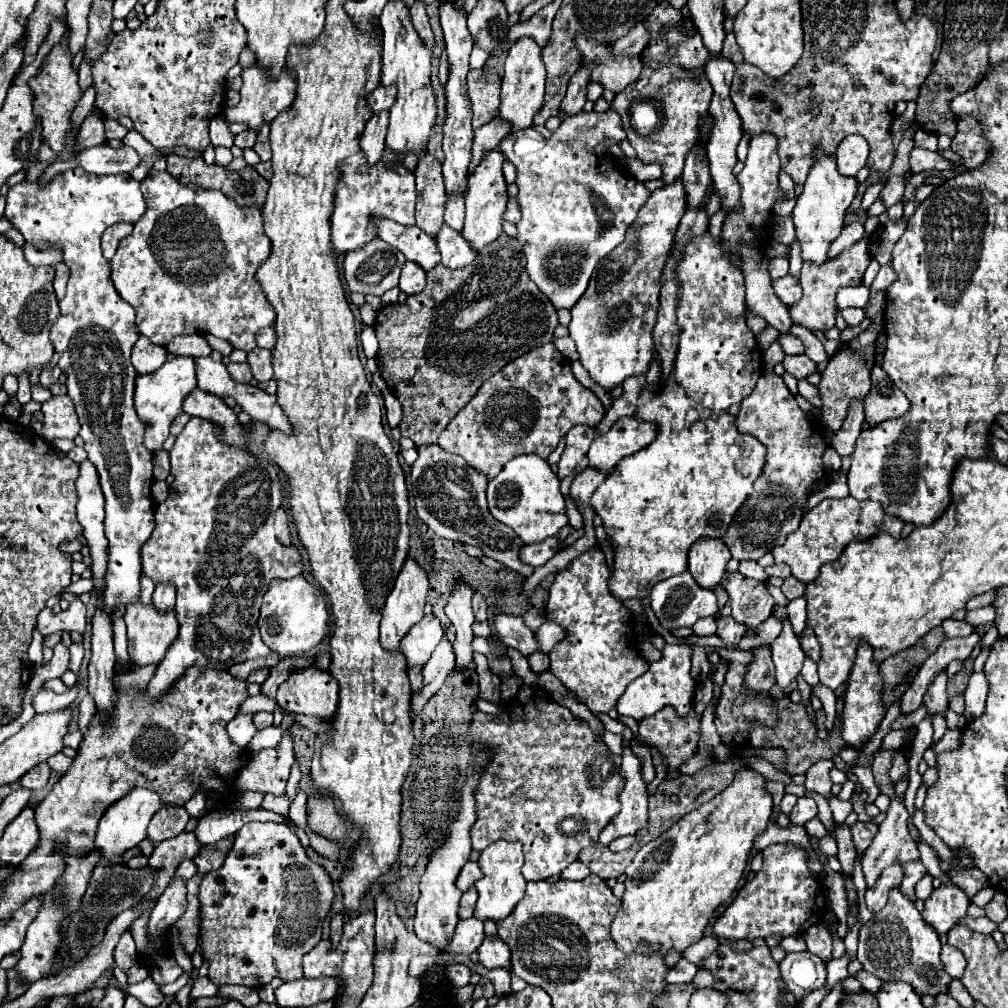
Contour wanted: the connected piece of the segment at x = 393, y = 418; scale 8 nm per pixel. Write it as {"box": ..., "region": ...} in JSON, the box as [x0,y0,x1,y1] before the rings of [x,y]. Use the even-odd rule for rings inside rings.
{"box":[383,388,403,428],"region":[[[387,388],[387,390],[383,390],[383,398],[385,398],[387,422],[389,422],[389,426],[391,426],[391,428],[395,428],[395,426],[399,426],[399,422],[401,422],[401,416],[403,416],[401,404],[399,404],[399,400],[395,398],[395,394],[393,394],[389,388]]]}

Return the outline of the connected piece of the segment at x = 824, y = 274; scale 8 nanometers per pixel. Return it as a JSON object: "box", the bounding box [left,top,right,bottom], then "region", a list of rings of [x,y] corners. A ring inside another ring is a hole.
{"box":[789,238,871,332],"region":[[[863,238],[857,244],[853,244],[849,250],[839,254],[835,260],[827,260],[821,266],[813,264],[813,262],[803,262],[801,276],[799,276],[801,278],[801,286],[803,286],[803,300],[789,308],[791,320],[795,324],[811,330],[811,332],[815,332],[815,330],[827,332],[829,328],[833,328],[835,326],[835,310],[837,310],[837,304],[835,304],[837,288],[853,286],[853,284],[861,282],[863,272],[869,266],[869,260],[871,258],[869,258],[869,252],[867,252],[867,240]]]}

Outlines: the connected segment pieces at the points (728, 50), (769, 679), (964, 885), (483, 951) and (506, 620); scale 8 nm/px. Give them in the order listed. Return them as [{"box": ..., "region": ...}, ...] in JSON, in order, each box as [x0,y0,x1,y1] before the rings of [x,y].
[{"box":[722,32,744,64],"region":[[[726,32],[726,38],[722,49],[722,55],[725,58],[730,59],[735,64],[744,62],[743,55],[737,45],[735,35],[733,33]]]},{"box":[743,646,775,694],"region":[[[759,646],[751,650],[753,662],[747,664],[743,686],[755,694],[769,694],[775,684],[775,666],[771,662],[771,648]]]},{"box":[947,867,987,901],"region":[[[975,867],[959,871],[950,870],[947,874],[951,881],[966,893],[970,901],[983,886],[987,886],[987,877]]]},{"box":[477,936,509,968],"region":[[[485,936],[477,948],[477,958],[485,968],[509,968],[509,948],[499,936]]]},{"box":[493,614,539,656],"region":[[[497,614],[493,620],[493,628],[497,632],[497,638],[511,648],[517,648],[521,654],[529,656],[533,652],[539,650],[535,638],[533,638],[533,630],[529,630],[523,624],[523,618],[513,616],[513,614]]]}]

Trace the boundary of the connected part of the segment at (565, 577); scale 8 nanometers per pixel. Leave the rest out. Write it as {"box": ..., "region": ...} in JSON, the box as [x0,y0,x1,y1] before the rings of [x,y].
{"box":[545,550,647,714],"region":[[[587,550],[579,558],[575,558],[565,570],[561,570],[551,588],[549,588],[549,600],[545,604],[545,618],[551,622],[557,622],[565,630],[565,638],[551,650],[551,672],[571,690],[577,694],[581,702],[589,706],[593,714],[597,712],[609,712],[615,706],[615,700],[623,694],[629,682],[639,678],[647,670],[647,662],[639,656],[639,646],[635,638],[635,630],[631,622],[631,610],[623,606],[611,592],[609,592],[609,566],[605,560],[605,554],[601,550]]]}

